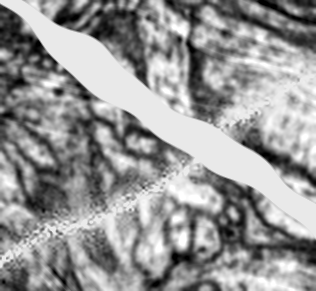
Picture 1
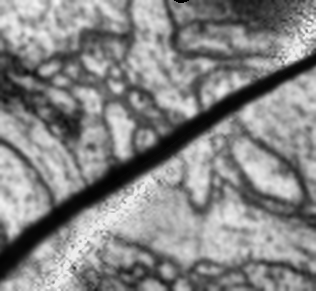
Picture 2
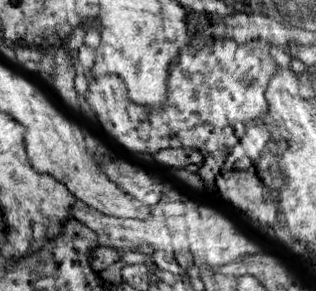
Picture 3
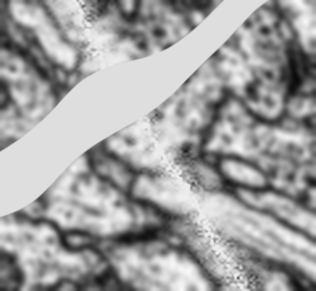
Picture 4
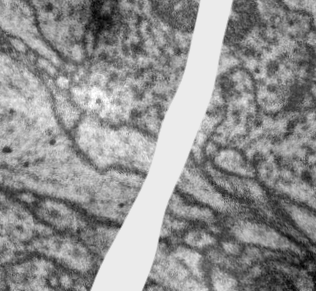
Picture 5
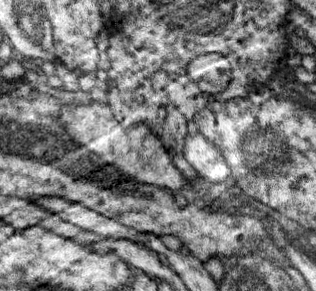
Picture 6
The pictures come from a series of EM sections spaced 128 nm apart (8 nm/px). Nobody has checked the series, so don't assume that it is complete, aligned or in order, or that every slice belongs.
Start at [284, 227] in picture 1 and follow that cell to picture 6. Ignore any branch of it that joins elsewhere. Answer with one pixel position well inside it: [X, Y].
[209, 162]

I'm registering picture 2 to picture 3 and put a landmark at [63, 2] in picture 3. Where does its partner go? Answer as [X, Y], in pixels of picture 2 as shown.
[83, 12]

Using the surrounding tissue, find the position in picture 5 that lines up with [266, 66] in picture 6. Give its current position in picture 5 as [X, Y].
[291, 73]

